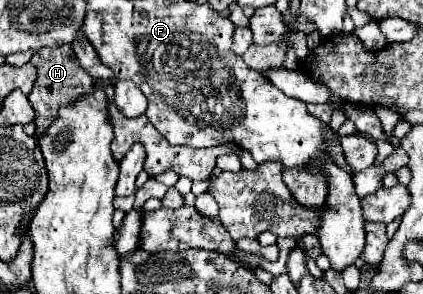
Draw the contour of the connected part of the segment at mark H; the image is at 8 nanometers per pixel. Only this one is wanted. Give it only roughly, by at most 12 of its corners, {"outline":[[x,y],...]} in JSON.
{"outline":[[69,44],[41,48],[29,102],[35,136],[57,106],[91,90],[93,78]]}

